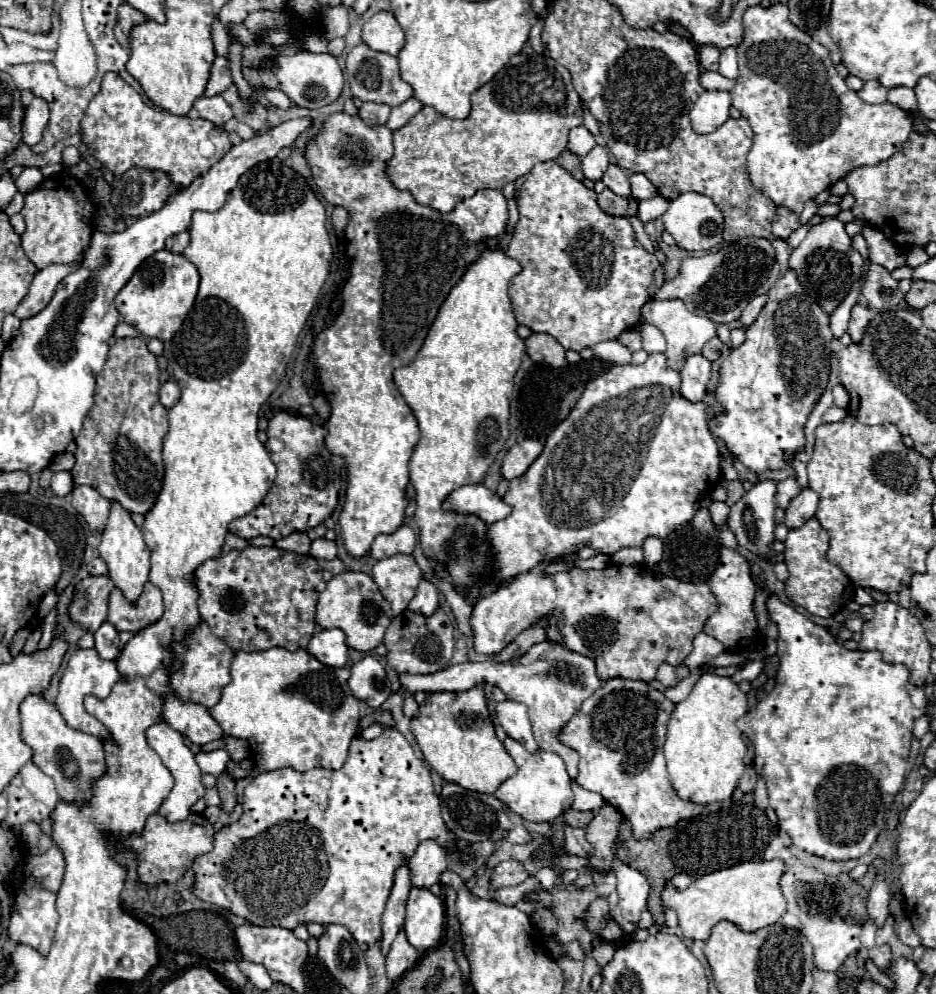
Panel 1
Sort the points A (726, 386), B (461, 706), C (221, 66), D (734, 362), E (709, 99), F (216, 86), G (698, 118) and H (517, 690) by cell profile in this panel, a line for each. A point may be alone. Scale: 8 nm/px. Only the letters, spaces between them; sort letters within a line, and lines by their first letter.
A D
B
C F
E G
H

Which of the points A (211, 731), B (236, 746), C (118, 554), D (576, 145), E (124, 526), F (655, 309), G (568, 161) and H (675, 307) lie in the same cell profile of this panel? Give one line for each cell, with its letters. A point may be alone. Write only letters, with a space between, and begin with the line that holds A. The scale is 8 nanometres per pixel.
A
B
C E
D
F H
G

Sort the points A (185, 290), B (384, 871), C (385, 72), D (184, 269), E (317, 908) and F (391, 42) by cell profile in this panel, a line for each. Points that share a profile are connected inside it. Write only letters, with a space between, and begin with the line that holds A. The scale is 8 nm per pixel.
A D
B E
C
F

